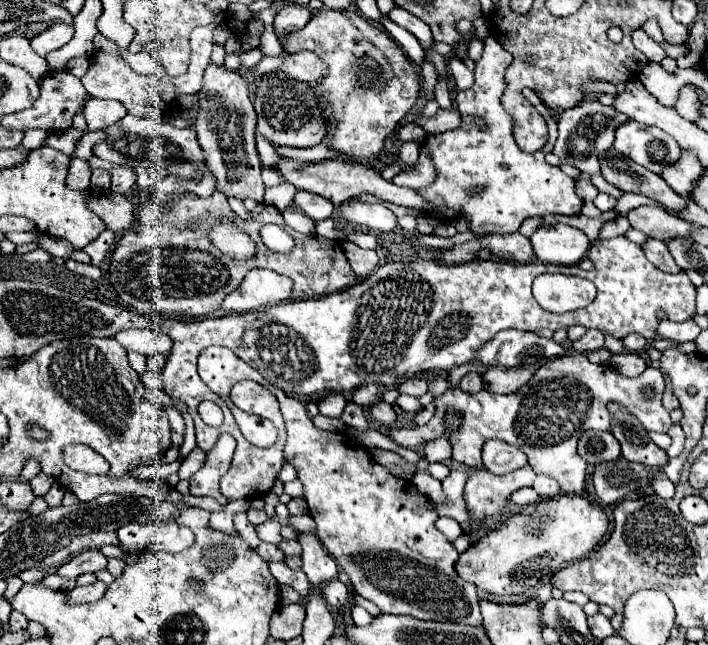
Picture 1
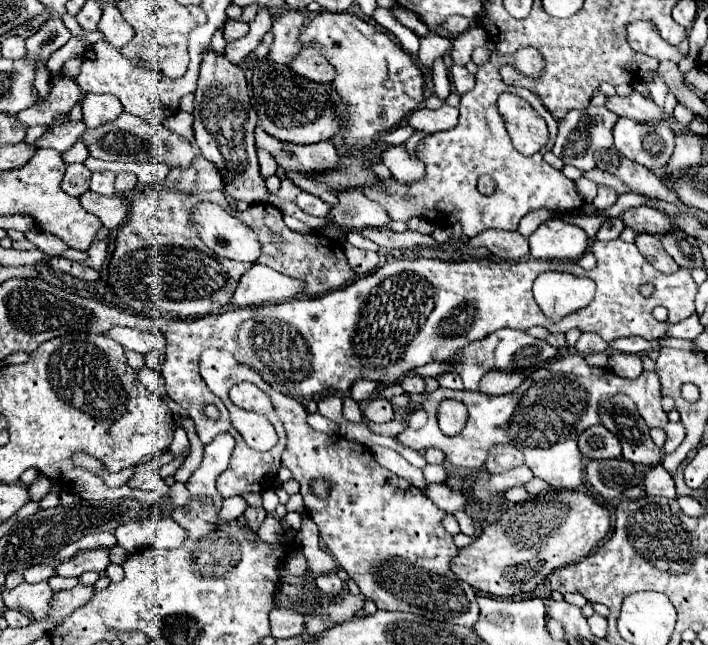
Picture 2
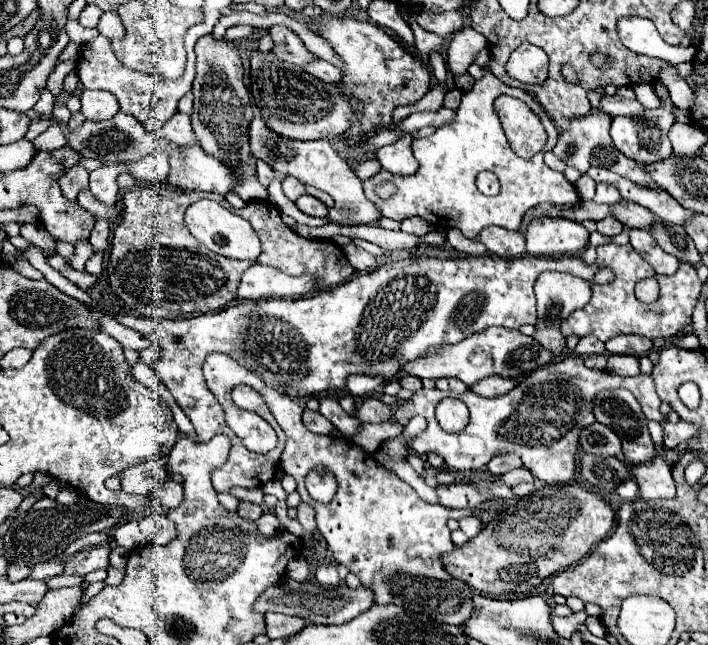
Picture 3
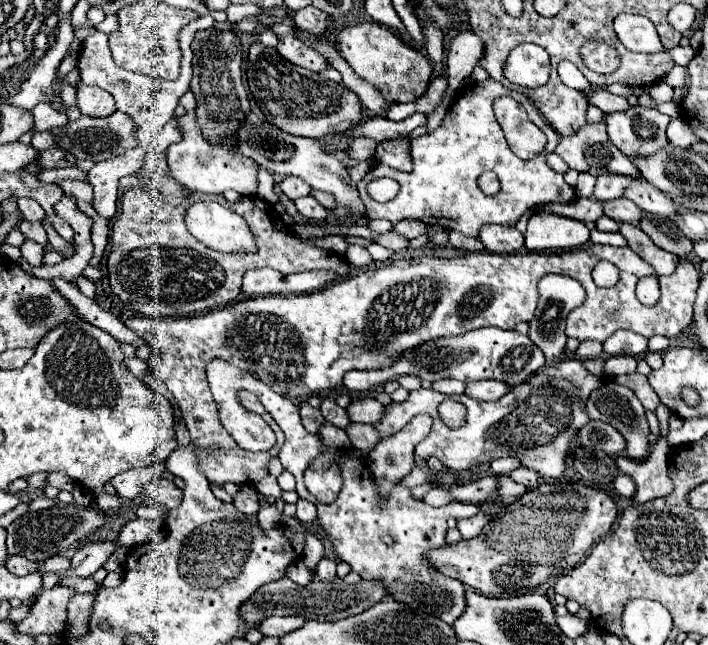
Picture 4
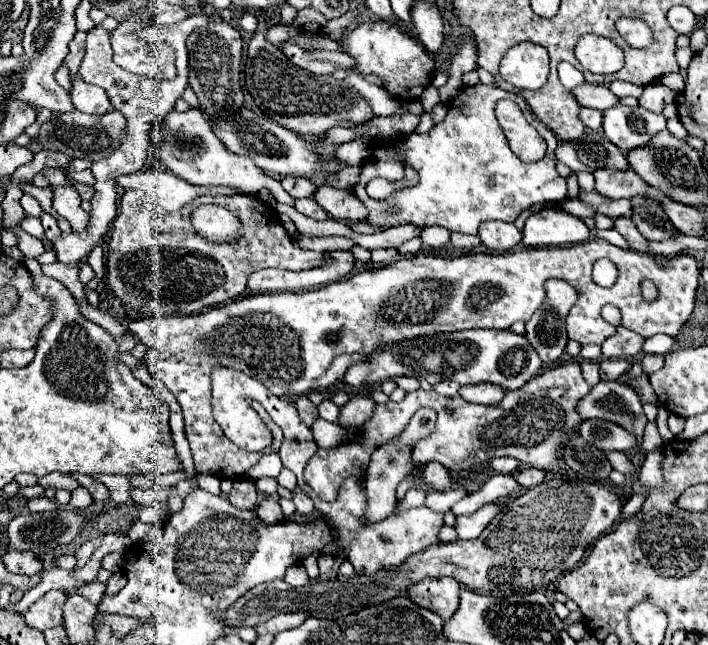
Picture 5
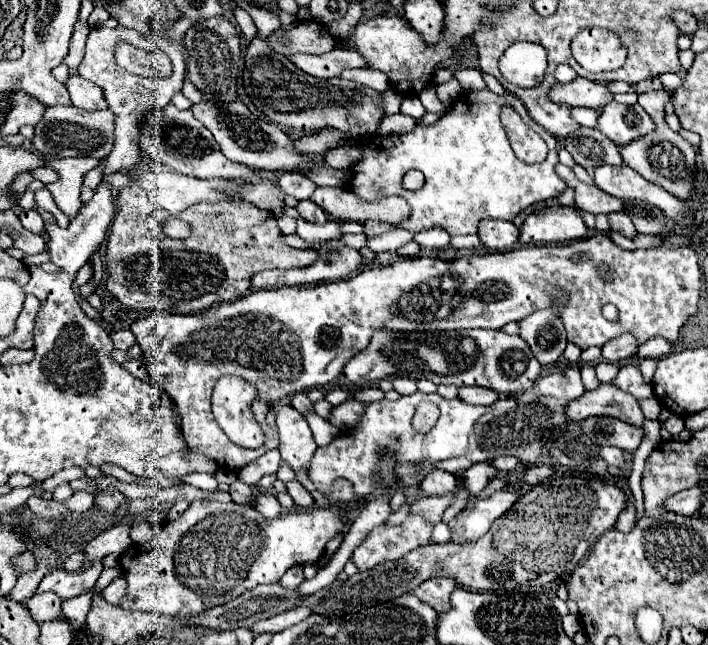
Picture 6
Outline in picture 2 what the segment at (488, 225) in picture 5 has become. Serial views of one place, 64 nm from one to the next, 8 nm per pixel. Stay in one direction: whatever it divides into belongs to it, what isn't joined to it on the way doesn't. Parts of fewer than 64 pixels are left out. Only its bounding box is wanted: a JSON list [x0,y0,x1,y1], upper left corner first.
[468,230,528,260]

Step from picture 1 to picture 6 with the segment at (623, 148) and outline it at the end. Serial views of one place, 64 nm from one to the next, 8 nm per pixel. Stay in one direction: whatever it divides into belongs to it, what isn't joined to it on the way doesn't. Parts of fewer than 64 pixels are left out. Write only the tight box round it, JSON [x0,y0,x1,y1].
[598,100,654,146]

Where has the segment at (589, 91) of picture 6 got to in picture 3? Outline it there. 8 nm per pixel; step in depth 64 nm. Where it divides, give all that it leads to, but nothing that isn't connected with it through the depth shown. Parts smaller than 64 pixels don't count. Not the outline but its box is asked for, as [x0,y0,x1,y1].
[600,94,644,116]

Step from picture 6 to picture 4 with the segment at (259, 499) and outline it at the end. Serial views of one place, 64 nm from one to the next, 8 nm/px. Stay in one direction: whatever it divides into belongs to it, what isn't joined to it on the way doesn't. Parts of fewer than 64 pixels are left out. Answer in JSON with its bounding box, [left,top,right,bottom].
[256,504,282,530]

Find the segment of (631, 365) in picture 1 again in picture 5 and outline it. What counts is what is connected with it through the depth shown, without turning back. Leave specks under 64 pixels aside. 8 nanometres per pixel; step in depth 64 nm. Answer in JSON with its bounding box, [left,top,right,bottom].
[600,360,630,380]

